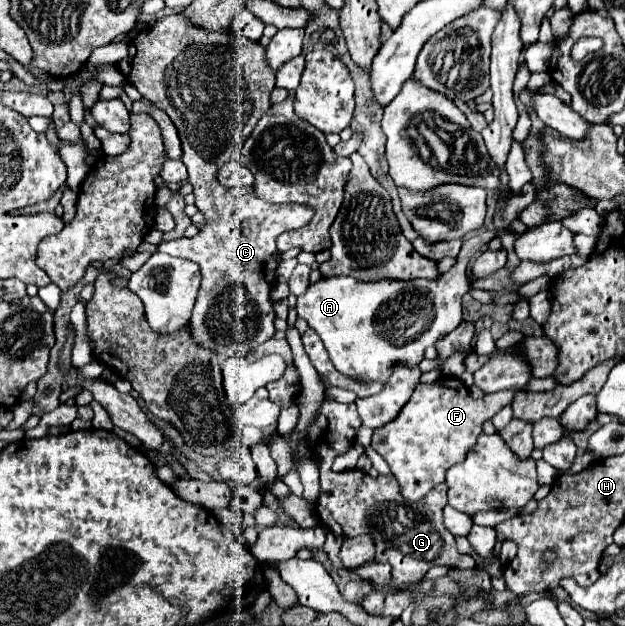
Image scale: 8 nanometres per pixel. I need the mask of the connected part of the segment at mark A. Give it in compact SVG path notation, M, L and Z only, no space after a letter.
M510 224L500 230L484 230L464 240L458 262L440 280L362 282L350 276L322 278L296 302L298 316L322 338L334 368L358 382L386 382L396 364L418 366L424 350L450 334L462 322L462 296L470 290L466 266L470 258L502 232L514 232Z

